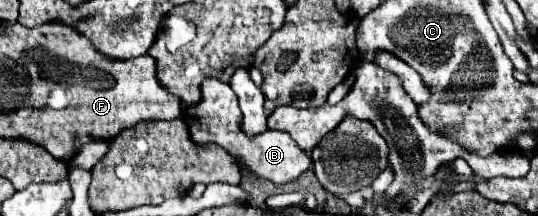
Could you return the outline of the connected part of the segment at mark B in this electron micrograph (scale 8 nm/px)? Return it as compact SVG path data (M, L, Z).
M207 77L201 85L201 95L203 97L201 97L199 105L183 111L183 117L187 119L187 125L191 131L191 139L195 143L223 145L235 157L235 161L243 163L251 173L265 177L265 179L273 181L275 185L295 181L301 173L305 173L311 167L311 157L303 149L299 149L299 145L295 145L295 141L291 139L289 133L269 129L261 135L247 139L243 135L243 131L237 127L241 113L239 113L235 91L227 83L221 83L219 79Z

